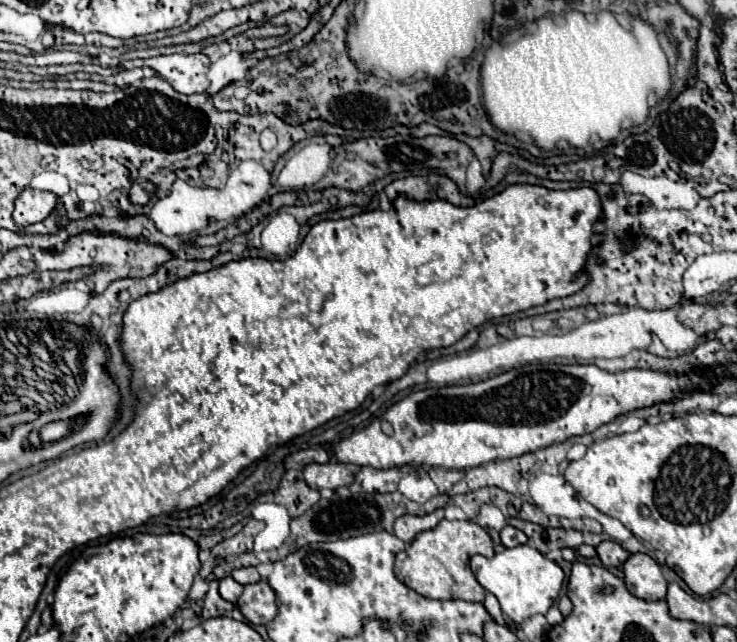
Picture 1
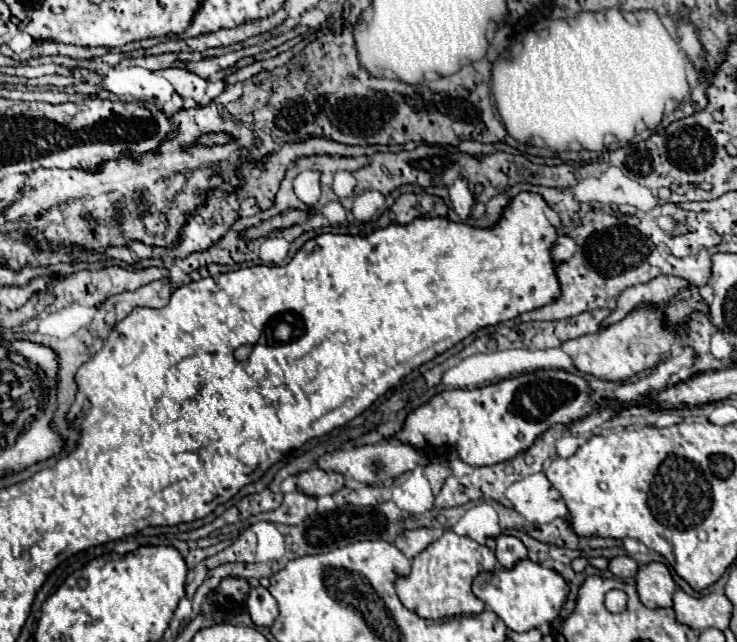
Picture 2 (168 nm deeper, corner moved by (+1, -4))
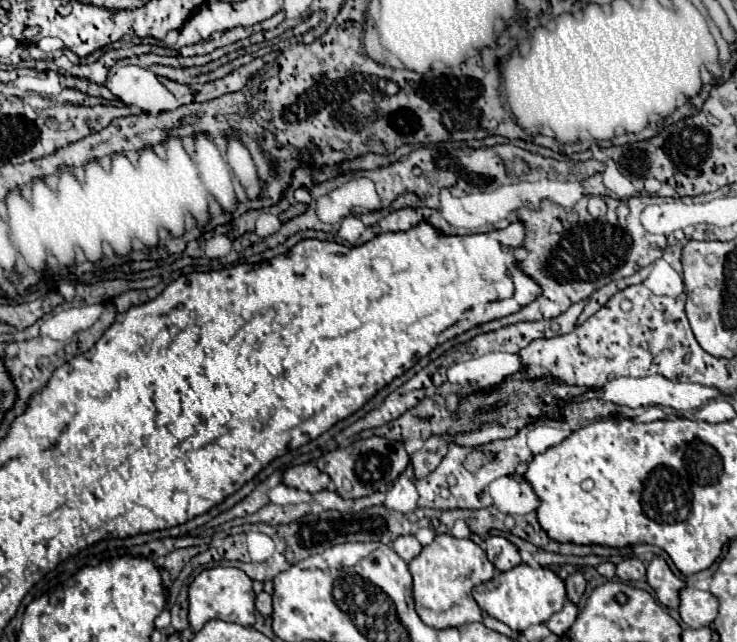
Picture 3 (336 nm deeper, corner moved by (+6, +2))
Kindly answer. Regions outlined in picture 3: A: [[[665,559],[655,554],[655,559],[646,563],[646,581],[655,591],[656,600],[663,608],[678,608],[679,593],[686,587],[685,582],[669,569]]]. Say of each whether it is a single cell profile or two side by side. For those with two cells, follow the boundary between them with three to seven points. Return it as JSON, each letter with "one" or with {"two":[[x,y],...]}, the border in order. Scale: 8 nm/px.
{"A":"one"}

